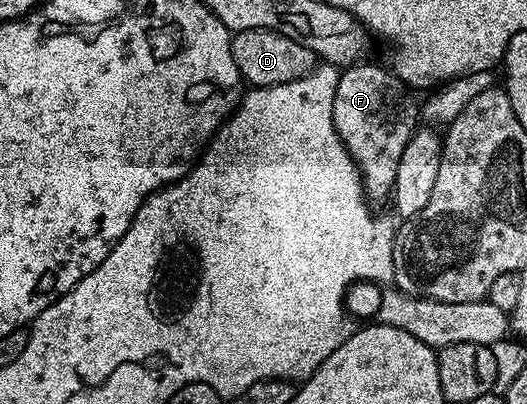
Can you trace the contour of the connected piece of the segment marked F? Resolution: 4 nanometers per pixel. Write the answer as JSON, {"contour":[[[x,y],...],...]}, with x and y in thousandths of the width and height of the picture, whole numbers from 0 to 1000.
{"contour":[[[674,156],[643,181],[630,282],[639,332],[685,426],[696,493],[713,500],[742,483],[751,413],[789,304],[782,275],[757,282],[751,267],[767,248],[761,200],[713,158],[691,156]]]}

